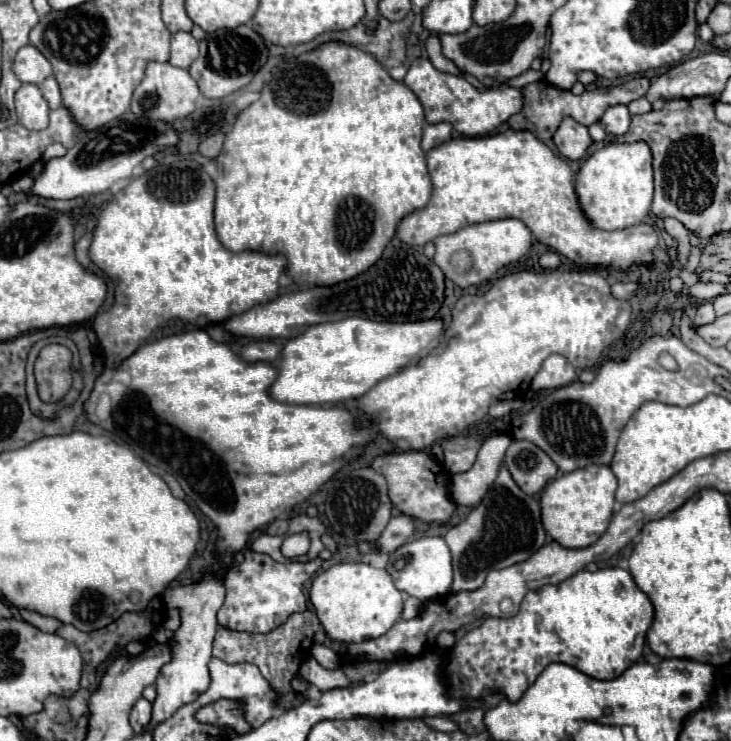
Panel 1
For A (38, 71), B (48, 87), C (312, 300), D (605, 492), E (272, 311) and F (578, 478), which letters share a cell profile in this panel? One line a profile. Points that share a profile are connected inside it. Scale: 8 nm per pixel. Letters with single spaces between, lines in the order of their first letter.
A
B
C E
D F

